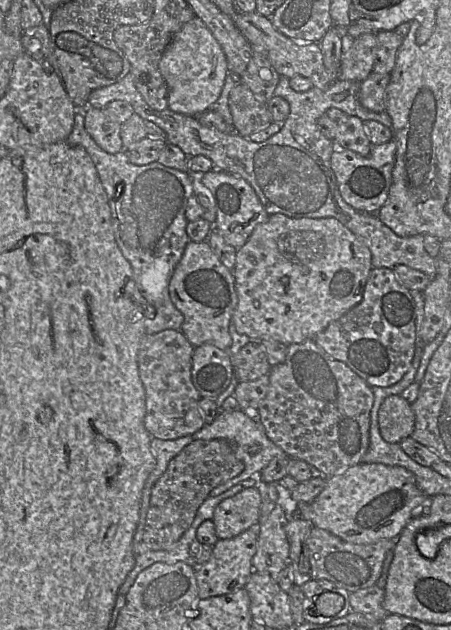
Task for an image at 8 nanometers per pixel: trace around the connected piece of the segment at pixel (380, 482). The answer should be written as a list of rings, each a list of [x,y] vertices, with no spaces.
[[[360,462],[326,478],[323,490],[310,503],[288,502],[287,514],[309,520],[313,526],[346,542],[370,544],[380,539],[396,539],[416,513],[428,509],[428,499],[407,469]]]

